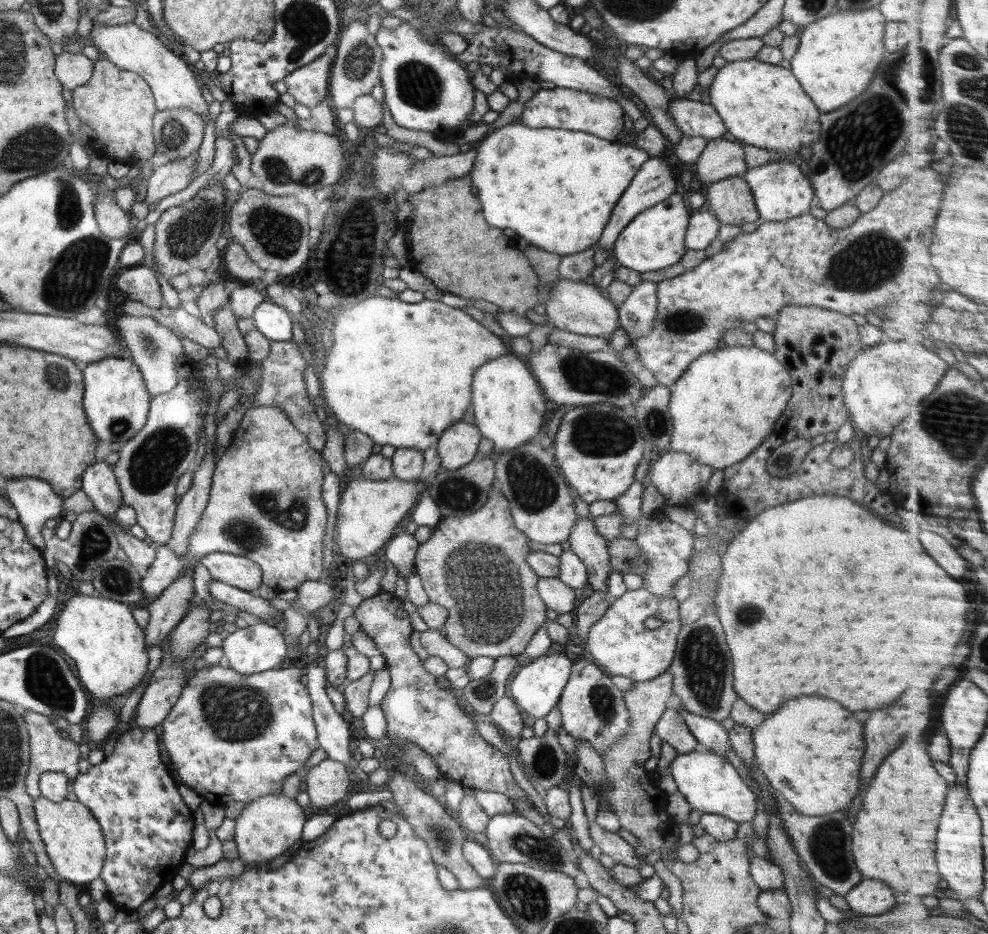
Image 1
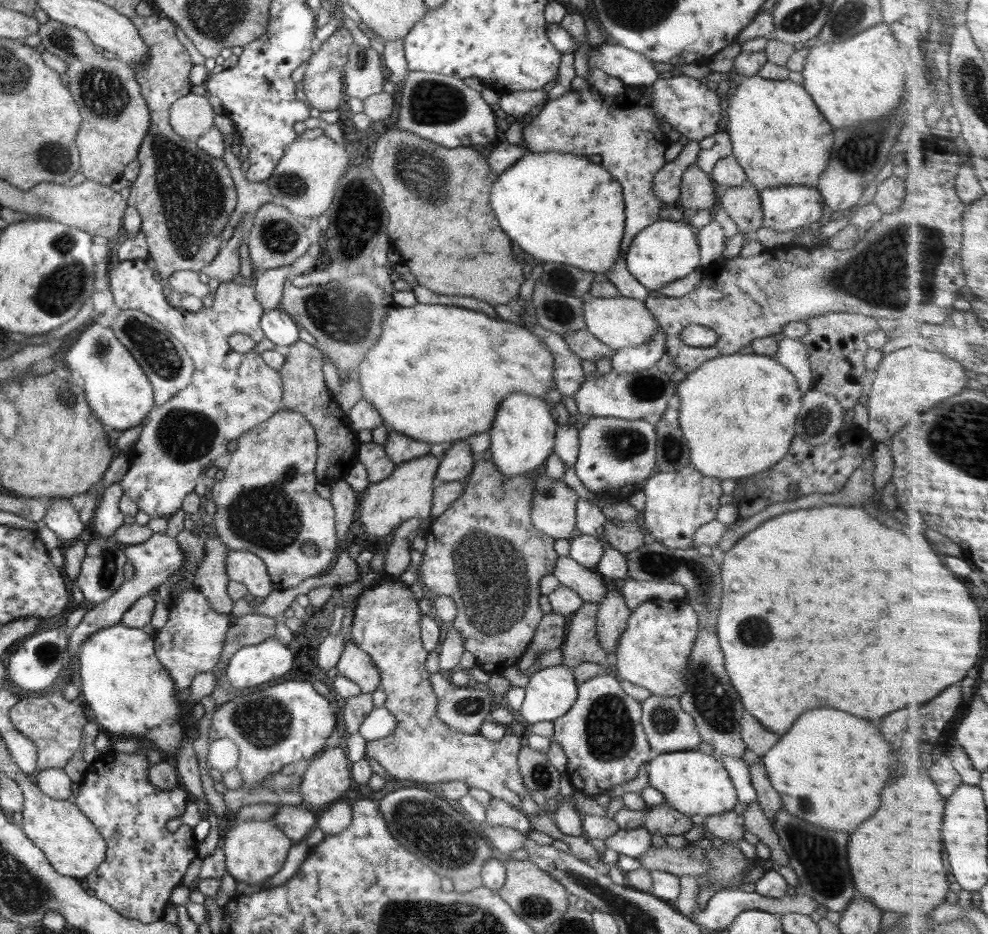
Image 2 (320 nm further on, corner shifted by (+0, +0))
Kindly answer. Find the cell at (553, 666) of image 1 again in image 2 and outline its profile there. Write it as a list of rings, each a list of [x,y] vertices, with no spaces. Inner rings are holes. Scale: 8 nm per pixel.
[[[564,664],[544,669],[539,668],[530,676],[528,685],[524,689],[525,699],[518,712],[530,724],[544,722],[545,720],[553,722],[553,720],[564,716],[572,708],[577,699],[577,689],[578,684],[573,678],[573,669],[566,668]]]

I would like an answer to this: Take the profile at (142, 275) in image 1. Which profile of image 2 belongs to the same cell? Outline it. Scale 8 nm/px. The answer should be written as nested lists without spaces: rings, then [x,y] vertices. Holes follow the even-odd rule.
[[[122,260],[118,264],[112,264],[107,271],[115,305],[121,310],[142,311],[161,322],[180,341],[194,365],[191,383],[184,390],[177,392],[166,404],[155,404],[140,424],[141,433],[129,453],[129,469],[119,482],[123,494],[129,496],[140,511],[150,518],[168,519],[181,509],[183,498],[194,490],[206,468],[211,466],[218,456],[228,453],[226,445],[230,440],[237,440],[246,431],[252,430],[284,408],[282,379],[279,371],[264,362],[262,355],[254,352],[238,353],[229,346],[228,337],[234,333],[250,335],[256,343],[265,336],[259,325],[265,310],[258,302],[252,284],[221,282],[210,307],[202,308],[198,312],[188,312],[170,306],[162,293],[160,278],[148,267],[146,260]]]

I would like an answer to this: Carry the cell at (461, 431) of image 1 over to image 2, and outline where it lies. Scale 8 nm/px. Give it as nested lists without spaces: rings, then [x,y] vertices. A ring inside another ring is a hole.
[[[458,440],[449,444],[442,460],[437,468],[437,478],[442,481],[462,481],[473,469],[476,459],[470,447],[463,441]]]

